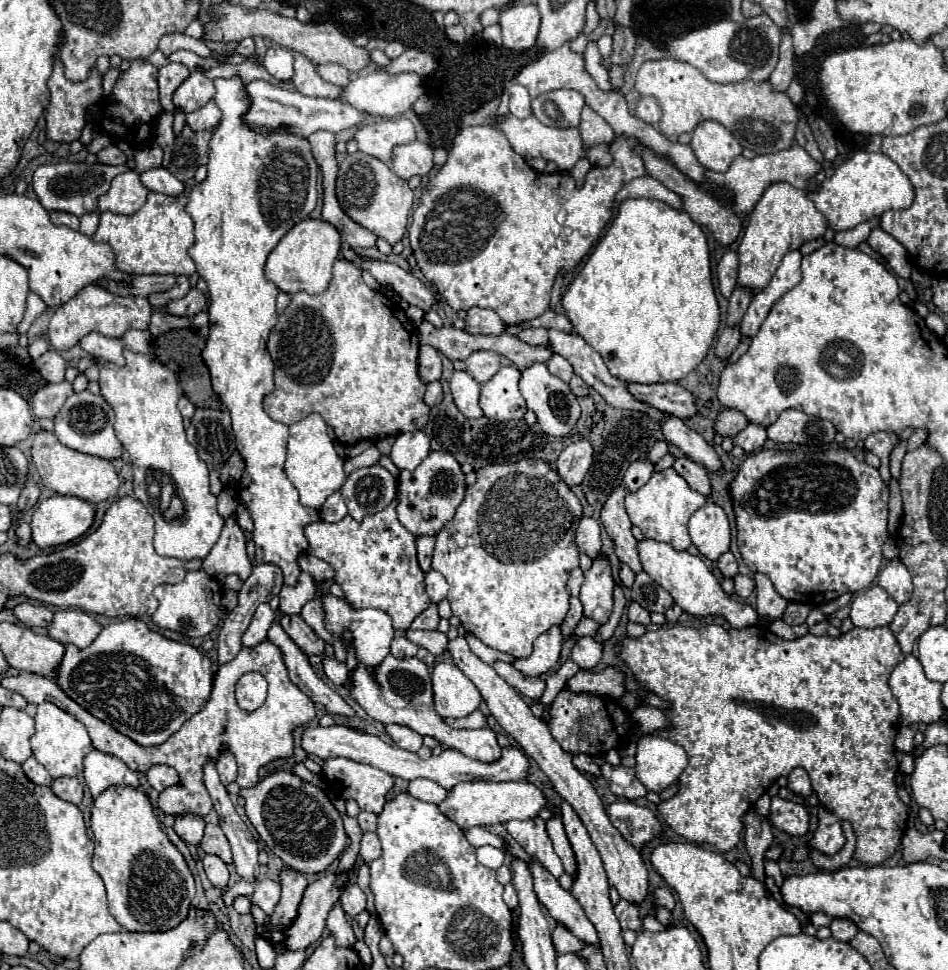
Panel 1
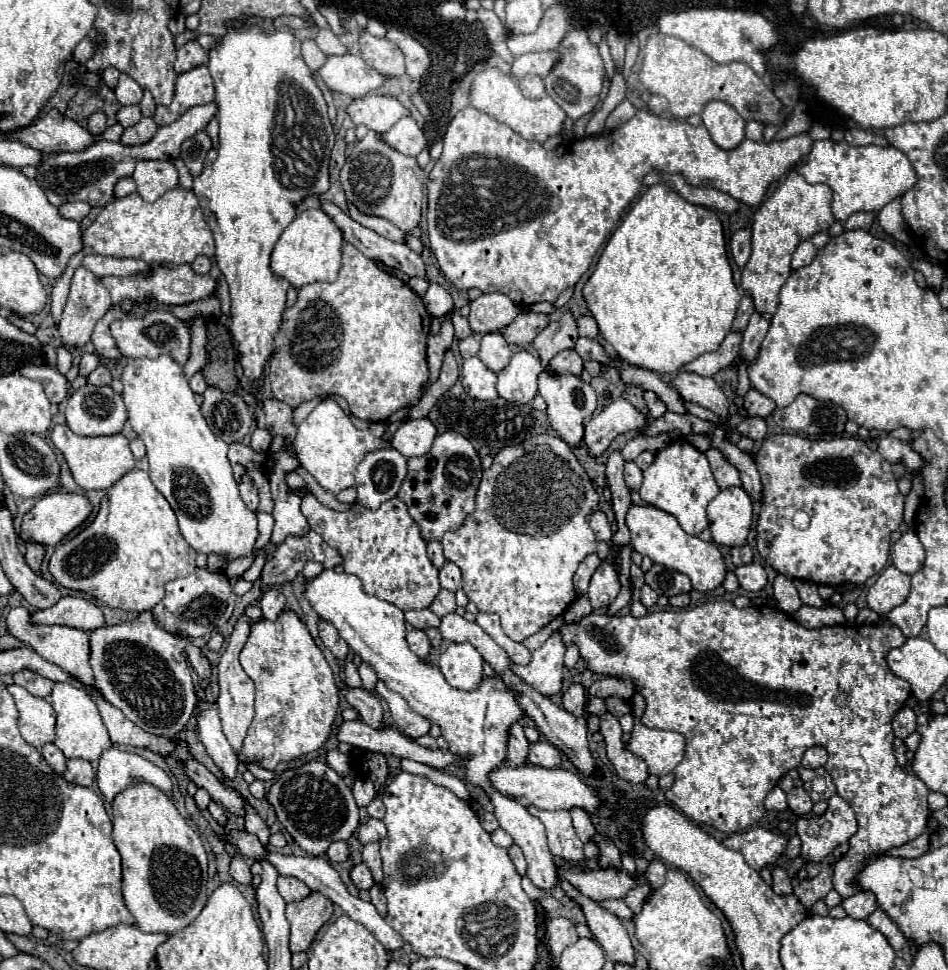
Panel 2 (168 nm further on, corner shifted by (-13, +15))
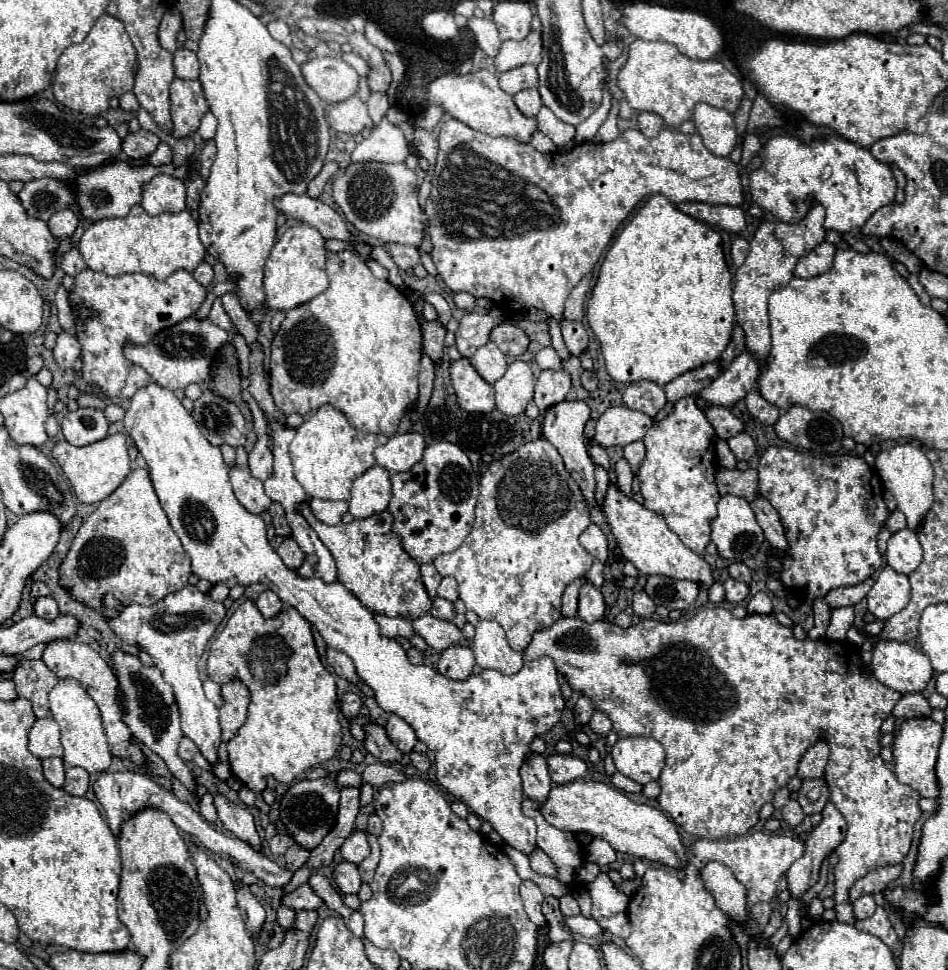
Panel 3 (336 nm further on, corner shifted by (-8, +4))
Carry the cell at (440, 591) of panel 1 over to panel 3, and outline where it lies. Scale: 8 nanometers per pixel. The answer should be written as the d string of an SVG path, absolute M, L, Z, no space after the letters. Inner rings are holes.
M442 578L440 586L438 586L438 596L440 598L446 598L450 602L456 602L458 600L458 584L454 578Z

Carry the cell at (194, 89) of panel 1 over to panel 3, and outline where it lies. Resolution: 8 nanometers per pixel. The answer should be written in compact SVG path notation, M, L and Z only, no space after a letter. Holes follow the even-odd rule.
M174 78L170 84L170 100L172 100L172 120L174 120L174 138L192 136L200 118L208 112L208 102L204 98L202 86L198 80L182 80Z

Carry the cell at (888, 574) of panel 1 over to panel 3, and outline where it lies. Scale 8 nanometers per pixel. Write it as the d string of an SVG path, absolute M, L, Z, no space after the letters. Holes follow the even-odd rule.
M904 528L890 536L886 562L900 574L910 574L922 562L922 546L914 530Z

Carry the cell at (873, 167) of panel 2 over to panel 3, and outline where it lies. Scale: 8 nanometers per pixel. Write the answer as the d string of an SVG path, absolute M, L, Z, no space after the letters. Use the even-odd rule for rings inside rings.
M772 136L758 152L758 156L762 158L762 166L754 172L750 172L750 194L752 200L758 202L758 206L762 206L764 210L772 212L778 220L782 222L800 222L810 204L822 204L826 208L826 230L836 230L840 234L850 232L852 228L860 228L864 226L864 222L882 206L892 204L894 196L896 196L896 178L892 174L892 170L878 162L868 148L862 148L842 136L828 136L822 140L814 140L812 144L804 144L800 138L796 136Z

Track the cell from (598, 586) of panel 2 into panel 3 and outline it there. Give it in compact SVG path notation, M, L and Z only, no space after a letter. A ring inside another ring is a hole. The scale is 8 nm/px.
M586 582L580 588L580 596L578 596L578 616L588 624L592 624L602 620L604 612L606 612L606 606L604 606L602 592Z

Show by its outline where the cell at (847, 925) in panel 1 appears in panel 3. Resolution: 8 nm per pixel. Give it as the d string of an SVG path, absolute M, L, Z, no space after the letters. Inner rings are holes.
M870 894L860 896L852 906L854 906L854 916L856 916L858 920L872 916L872 914L874 914L874 910L876 910L876 902L874 902L874 898L872 898Z

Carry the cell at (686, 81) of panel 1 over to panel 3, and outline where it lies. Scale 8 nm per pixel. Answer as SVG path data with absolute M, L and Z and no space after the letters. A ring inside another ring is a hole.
M634 40L628 48L628 60L618 72L616 84L636 112L654 112L662 116L670 128L678 128L682 122L690 120L698 102L708 102L734 114L744 96L740 80L726 70L722 62L692 60L668 42Z

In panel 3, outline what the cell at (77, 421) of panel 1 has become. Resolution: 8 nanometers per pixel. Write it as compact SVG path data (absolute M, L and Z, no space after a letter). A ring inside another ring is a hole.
M78 408L76 412L68 412L62 420L62 432L64 432L64 438L74 444L74 446L86 446L86 444L92 444L92 442L98 442L102 438L108 436L108 422L104 418L104 412L102 410L94 410L94 408Z

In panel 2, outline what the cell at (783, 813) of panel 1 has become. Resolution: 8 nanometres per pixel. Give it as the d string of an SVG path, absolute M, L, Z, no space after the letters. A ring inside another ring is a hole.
M793 787L787 793L787 803L795 815L807 815L813 809L813 801L809 799L809 793L803 787Z

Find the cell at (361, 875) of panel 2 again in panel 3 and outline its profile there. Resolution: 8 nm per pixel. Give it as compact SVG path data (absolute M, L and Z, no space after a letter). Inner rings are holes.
M342 862L334 868L332 872L336 886L340 888L342 894L356 894L360 890L360 874L358 874L358 866L350 864L350 862Z

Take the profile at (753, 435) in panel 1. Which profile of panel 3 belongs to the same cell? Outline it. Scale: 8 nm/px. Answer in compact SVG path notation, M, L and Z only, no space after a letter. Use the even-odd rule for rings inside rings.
M740 432L740 434L732 436L732 438L728 440L728 444L730 444L730 450L734 452L734 456L736 456L738 460L746 460L746 462L748 462L748 460L754 456L754 452L756 452L754 440L752 440L746 432Z

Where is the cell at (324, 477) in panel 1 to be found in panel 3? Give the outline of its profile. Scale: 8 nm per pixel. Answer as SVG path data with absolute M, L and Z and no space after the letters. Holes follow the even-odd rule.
M332 404L320 406L302 426L290 444L290 456L294 464L294 476L306 490L307 498L324 500L350 500L350 488L354 478L364 474L376 464L372 452L376 446L386 444L384 434L370 434L356 430L348 424L346 416Z

